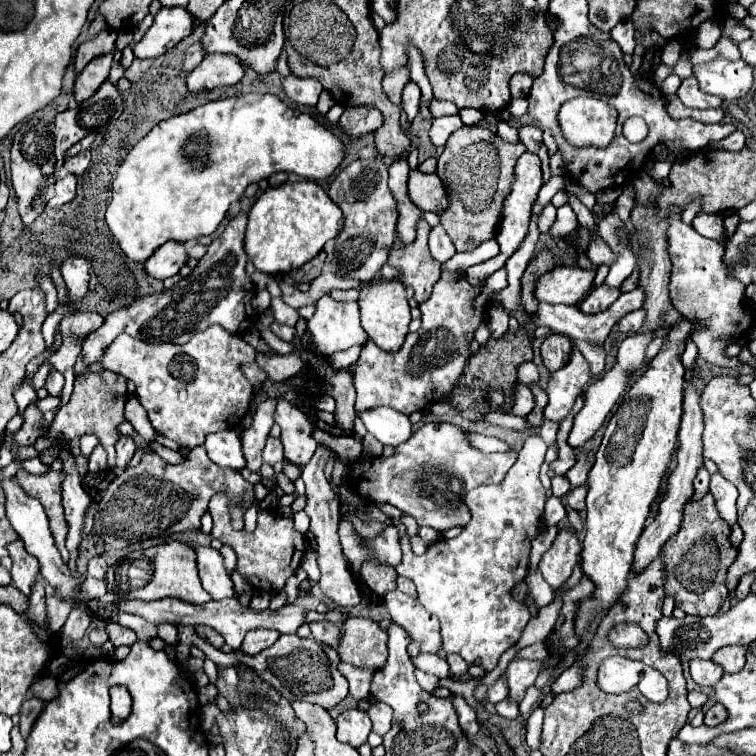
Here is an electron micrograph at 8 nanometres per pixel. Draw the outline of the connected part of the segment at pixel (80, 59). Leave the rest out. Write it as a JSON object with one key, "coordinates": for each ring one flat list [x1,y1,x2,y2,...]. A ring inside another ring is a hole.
{"coordinates":[[101,30,97,36,93,36,91,40,83,42,77,48,77,54,75,54,75,72,79,74,95,56,113,52,115,50,115,38,117,38,117,32]]}

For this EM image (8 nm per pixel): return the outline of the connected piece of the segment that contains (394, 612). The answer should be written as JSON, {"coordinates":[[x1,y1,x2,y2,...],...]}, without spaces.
{"coordinates":[[393,590,383,596,383,604,387,606,393,622,403,626,411,640,421,642,421,652,437,652,441,648,439,620,431,616,415,598,403,594,401,590]]}

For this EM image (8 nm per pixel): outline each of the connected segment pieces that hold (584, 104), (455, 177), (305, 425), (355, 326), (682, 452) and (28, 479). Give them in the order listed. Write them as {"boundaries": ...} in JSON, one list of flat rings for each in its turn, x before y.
{"boundaries":[[[579,96,561,106,557,120,573,148,607,148,615,136,617,110,605,100]],[[463,126,449,136,439,156,437,176,441,176,449,198,447,210,441,212,441,226,457,252,471,252,485,240,495,238,503,202,515,182,515,162,523,152,523,144,505,144,495,132,483,126]],[[279,400,277,402,277,408,275,408,275,422,281,426,281,442,285,446,285,458,291,462,291,464,297,464,299,468,303,468,305,464,309,464,313,452,315,452,315,440,311,436,313,432,313,422,311,418,315,418,315,412,311,412,311,416,303,414,293,402,289,400]],[[323,296,317,302,317,310,309,320,309,330,319,358,327,358,333,352,347,350,369,338,361,326,357,304,337,302,331,296]],[[689,384,685,388,685,400,683,400,683,420,681,420,681,432,679,432,679,450,677,450,677,464,669,472,669,478,665,482,665,494,659,502,657,516,649,518,645,524,645,532,641,536,641,542,637,544,637,556,633,562,633,572,641,572,651,560,655,560,663,548,663,544,679,532,683,522,683,506,693,496,693,480,697,472,703,468,703,410,701,410,701,392]],[[25,470,17,472,17,482,25,490,25,494,37,498,51,524,51,534,55,538,55,546,61,552,63,562,69,560,69,552,65,548,65,534,67,534,67,524,63,516,63,506,61,506,61,482,65,478,65,472,55,472,49,470,45,474,27,474]]]}

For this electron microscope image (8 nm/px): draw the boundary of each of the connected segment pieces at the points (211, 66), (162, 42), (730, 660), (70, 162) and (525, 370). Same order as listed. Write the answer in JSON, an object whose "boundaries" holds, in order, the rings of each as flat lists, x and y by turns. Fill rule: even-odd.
{"boundaries":[[[207,54,205,60,187,76,189,92,233,86,245,76,245,66,233,54]],[[161,8,151,28,133,46,135,58,157,58,193,32,193,18,185,8]],[[729,646,729,648,719,648,715,654,713,654,713,662,719,664,723,668,723,672,727,674,735,674,739,672,743,666,745,666,745,652,747,648,741,648,741,646]],[[83,152,79,156,73,156,73,158,67,158,65,162,65,170,69,174,75,174,75,176,81,176,85,172,85,168,89,166,91,162,91,152]],[[523,362,517,368,517,376,519,376,519,382,523,382,523,384,539,382,539,372,537,372,537,366,533,362]]]}

